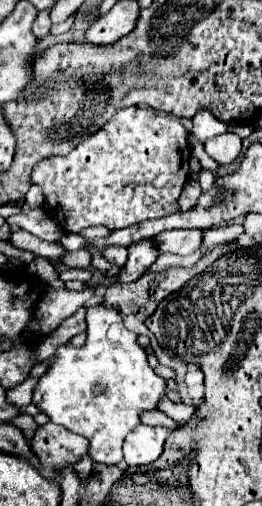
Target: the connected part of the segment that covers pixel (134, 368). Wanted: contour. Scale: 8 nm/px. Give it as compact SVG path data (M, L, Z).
M99 304L87 308L87 342L79 348L69 344L61 344L57 348L55 360L49 364L47 372L39 378L33 390L33 404L37 404L37 408L45 412L51 418L51 422L61 424L67 430L85 436L91 444L89 456L95 462L117 464L123 458L121 446L127 432L131 432L139 424L141 410L155 408L155 404L163 396L163 390L165 390L165 380L159 378L149 366L145 350L137 344L137 334L125 328L123 314L113 306Z

